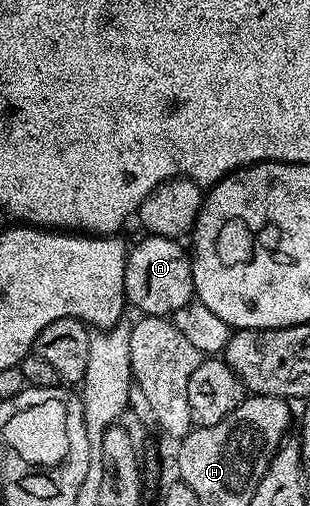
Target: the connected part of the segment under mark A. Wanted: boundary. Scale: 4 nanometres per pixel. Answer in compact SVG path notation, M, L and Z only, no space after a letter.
M149 234L141 237L135 248L131 247L126 254L124 270L124 290L126 299L131 305L139 308L139 313L147 316L173 317L180 306L195 299L194 279L192 278L191 257L181 247L179 241L169 240L163 236Z

